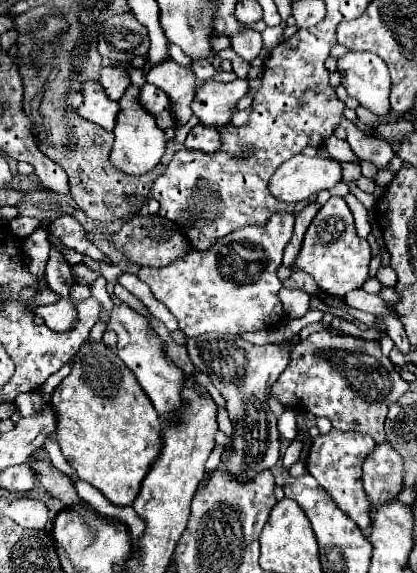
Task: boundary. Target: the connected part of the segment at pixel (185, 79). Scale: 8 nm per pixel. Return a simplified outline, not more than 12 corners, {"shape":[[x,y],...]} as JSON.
{"shape":[[172,58],[156,64],[146,80],[172,98],[178,126],[192,116],[196,76]]}

